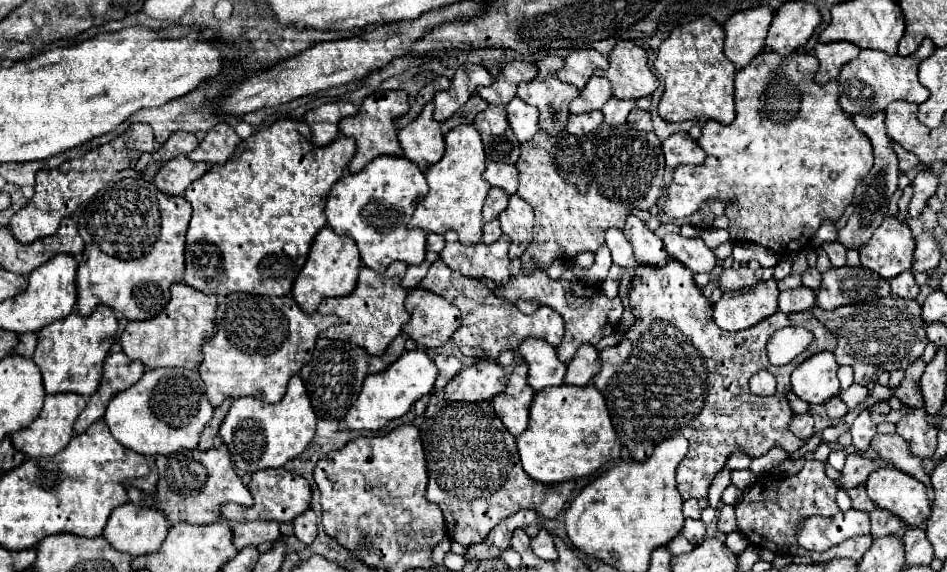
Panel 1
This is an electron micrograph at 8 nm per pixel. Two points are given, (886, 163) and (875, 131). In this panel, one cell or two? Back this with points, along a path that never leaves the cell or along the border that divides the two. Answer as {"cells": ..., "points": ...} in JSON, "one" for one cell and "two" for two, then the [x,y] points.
{"cells":"one","points":[[879,148]]}

